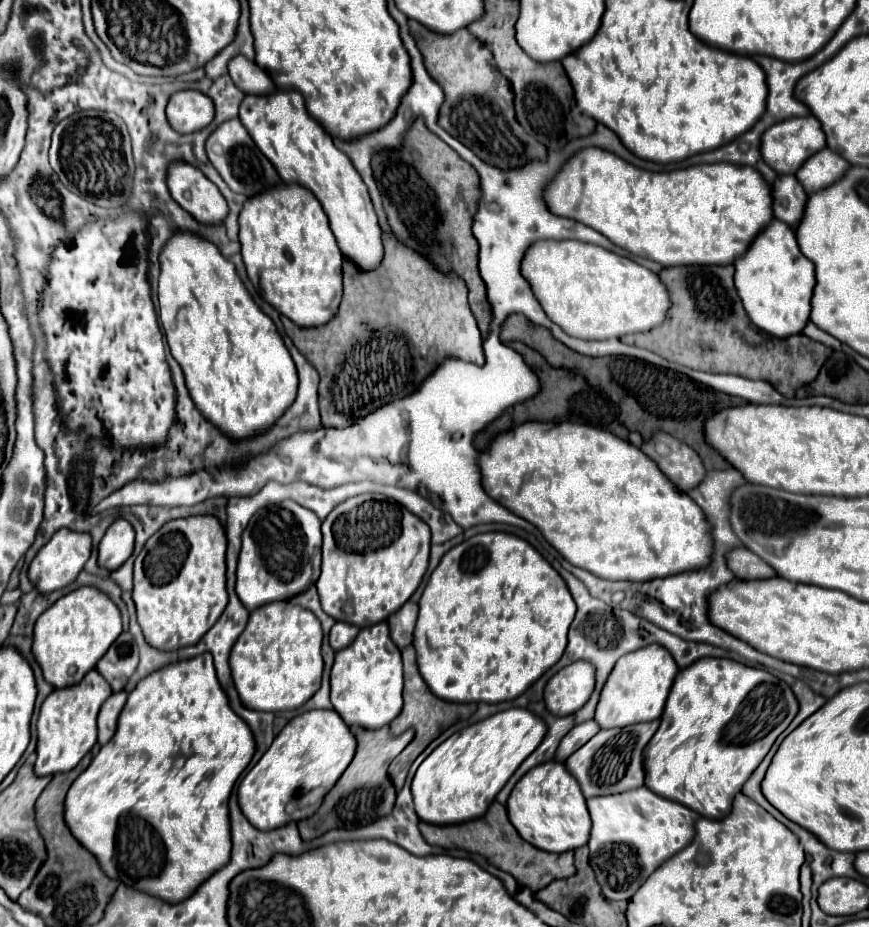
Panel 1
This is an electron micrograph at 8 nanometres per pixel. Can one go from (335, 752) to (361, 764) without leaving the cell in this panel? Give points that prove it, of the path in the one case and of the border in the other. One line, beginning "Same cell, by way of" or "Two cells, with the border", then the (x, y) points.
Two cells, with the border (324, 794), (331, 792), (332, 787), (339, 781), (342, 773), (344, 773), (355, 757), (357, 741), (352, 735), (349, 726)

